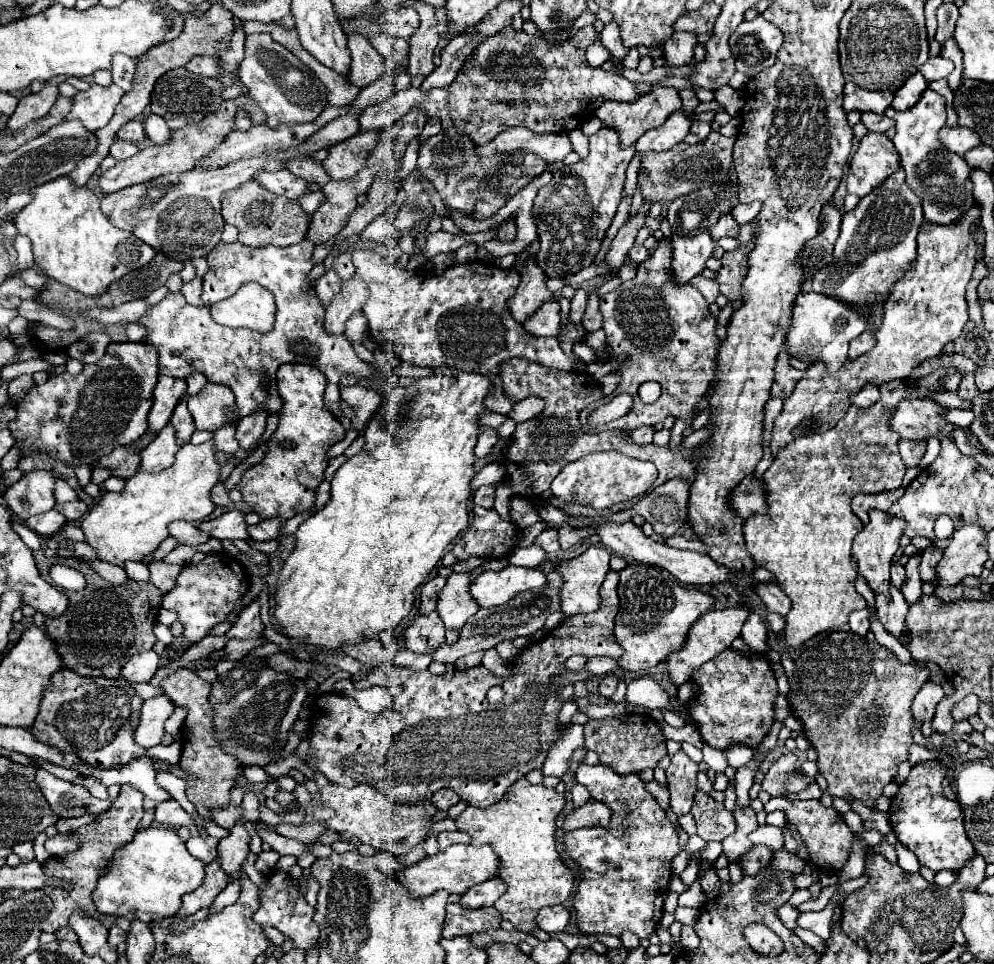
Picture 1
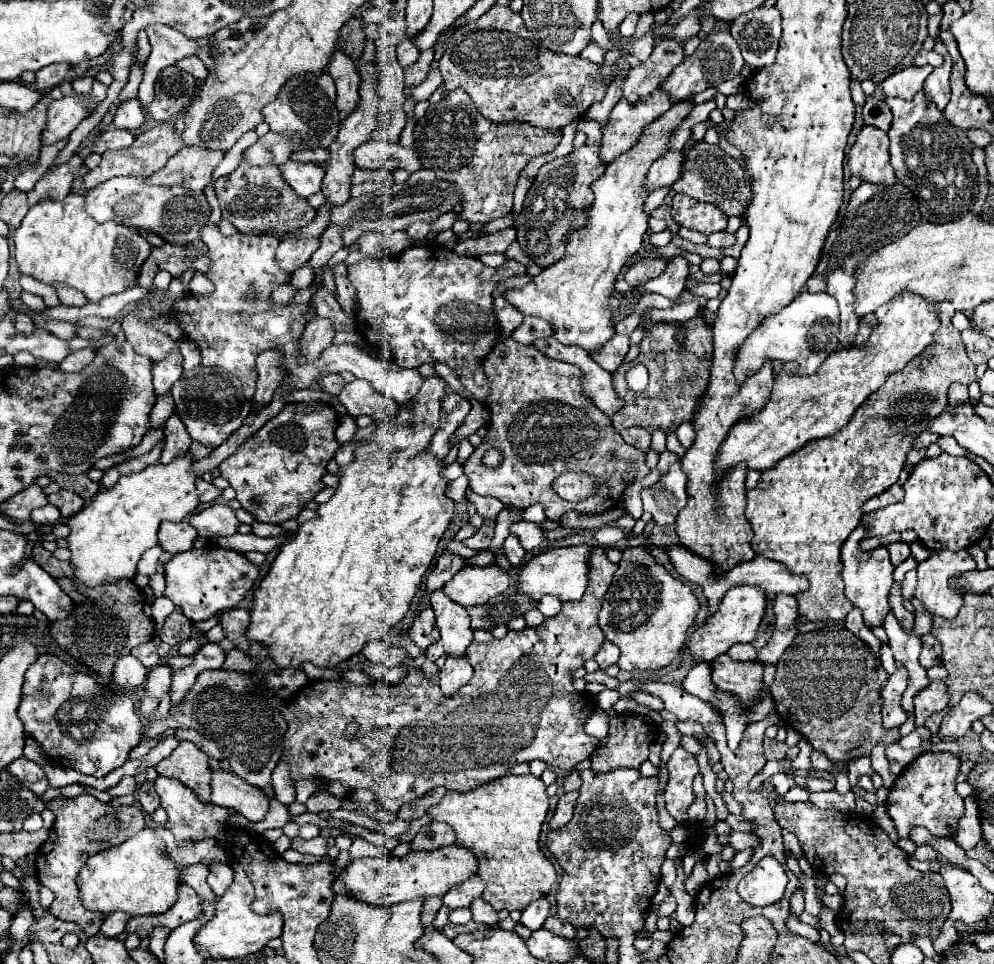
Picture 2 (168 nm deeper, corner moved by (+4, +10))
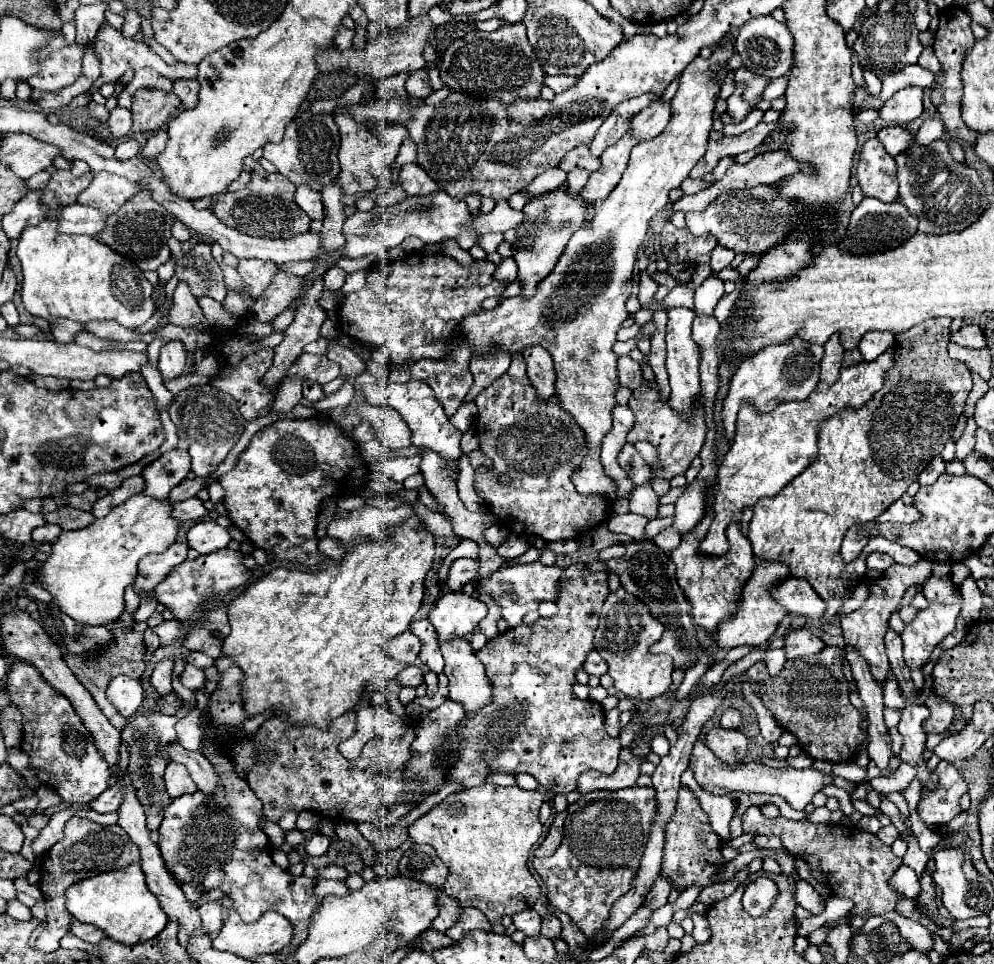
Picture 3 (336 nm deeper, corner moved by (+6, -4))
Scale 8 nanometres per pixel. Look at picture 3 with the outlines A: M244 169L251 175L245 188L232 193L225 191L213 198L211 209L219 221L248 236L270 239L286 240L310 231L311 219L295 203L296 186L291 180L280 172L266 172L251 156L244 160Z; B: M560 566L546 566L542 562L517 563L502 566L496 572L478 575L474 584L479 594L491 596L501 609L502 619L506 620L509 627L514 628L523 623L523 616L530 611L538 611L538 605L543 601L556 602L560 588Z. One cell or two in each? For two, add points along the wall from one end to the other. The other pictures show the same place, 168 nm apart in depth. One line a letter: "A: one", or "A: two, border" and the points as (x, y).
A: one
B: one

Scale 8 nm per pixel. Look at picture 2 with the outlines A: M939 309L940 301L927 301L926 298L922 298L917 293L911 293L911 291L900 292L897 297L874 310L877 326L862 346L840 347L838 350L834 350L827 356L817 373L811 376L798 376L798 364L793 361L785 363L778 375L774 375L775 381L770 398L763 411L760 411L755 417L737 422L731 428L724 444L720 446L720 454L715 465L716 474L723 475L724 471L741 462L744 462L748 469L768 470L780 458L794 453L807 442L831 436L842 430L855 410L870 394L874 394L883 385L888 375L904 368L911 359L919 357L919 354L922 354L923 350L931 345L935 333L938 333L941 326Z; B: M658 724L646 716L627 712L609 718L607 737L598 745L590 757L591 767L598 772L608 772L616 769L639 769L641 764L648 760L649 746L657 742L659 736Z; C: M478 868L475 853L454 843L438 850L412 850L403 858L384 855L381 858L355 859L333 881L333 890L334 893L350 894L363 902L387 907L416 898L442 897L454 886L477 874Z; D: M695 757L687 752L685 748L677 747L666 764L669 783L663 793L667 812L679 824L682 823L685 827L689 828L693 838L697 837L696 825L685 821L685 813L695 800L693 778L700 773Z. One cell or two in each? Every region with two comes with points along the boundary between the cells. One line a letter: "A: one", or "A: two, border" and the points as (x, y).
A: one
B: one
C: one
D: one

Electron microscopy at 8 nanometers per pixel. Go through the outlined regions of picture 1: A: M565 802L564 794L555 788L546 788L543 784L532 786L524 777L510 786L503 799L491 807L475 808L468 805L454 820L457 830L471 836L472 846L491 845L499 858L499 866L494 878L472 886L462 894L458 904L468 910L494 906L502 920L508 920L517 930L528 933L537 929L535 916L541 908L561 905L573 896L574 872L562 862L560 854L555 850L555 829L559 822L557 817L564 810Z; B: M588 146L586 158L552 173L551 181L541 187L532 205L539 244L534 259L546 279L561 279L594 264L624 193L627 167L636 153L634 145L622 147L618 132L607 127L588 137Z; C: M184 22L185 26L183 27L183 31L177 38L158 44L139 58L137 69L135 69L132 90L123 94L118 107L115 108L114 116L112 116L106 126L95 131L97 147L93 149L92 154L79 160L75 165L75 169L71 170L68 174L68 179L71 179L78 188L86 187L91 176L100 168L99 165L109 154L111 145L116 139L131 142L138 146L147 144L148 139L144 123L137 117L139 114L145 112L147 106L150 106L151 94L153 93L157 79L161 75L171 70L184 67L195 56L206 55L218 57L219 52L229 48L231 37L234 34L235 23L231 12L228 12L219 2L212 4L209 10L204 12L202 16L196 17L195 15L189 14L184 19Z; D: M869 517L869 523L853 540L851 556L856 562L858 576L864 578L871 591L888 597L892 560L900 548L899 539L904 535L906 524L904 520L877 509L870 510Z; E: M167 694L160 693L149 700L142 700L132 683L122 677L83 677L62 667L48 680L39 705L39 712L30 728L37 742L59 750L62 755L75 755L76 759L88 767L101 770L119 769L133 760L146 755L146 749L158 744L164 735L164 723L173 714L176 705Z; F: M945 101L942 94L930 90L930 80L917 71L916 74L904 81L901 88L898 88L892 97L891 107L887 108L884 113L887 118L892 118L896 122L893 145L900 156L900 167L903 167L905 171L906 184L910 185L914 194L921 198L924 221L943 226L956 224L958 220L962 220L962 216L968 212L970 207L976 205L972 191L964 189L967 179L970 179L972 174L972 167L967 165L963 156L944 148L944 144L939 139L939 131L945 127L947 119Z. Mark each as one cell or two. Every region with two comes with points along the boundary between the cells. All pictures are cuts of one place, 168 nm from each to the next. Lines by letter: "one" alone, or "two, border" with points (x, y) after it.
A: two, border (497, 875), (505, 885), (505, 889), (494, 902), (494, 905)
B: one
C: two, border (136, 117), (127, 121), (116, 132), (116, 138)
D: one
E: two, border (144, 701), (141, 705), (139, 721), (135, 726), (133, 737), (145, 749)
F: two, border (929, 89), (910, 108), (899, 110), (891, 107)

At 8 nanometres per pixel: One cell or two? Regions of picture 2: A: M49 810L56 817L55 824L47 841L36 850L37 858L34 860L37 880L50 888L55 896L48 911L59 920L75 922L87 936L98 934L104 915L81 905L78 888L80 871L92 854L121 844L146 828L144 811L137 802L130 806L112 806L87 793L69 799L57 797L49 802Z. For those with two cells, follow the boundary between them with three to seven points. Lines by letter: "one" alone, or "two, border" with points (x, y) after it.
A: one

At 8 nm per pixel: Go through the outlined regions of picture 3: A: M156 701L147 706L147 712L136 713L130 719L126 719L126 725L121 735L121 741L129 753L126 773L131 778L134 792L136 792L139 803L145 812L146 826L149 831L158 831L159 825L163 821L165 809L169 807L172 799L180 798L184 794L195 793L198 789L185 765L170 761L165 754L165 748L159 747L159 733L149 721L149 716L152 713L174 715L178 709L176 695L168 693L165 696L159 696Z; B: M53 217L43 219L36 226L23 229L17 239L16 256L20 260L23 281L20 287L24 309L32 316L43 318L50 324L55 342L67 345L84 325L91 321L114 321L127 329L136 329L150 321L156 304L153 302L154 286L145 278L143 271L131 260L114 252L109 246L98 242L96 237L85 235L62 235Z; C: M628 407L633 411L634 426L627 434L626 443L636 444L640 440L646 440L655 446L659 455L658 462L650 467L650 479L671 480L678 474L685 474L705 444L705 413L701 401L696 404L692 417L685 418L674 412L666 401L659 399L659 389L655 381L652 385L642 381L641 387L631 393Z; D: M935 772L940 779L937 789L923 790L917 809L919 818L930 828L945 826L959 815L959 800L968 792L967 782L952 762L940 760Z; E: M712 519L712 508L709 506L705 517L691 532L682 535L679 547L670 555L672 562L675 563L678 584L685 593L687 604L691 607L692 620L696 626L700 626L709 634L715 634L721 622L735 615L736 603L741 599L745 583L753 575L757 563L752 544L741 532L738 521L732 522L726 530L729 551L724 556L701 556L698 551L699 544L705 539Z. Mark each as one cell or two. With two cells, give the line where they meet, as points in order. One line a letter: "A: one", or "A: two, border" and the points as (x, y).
A: two, border (169, 760), (164, 767), (163, 783), (171, 799)
B: two, border (50, 325), (62, 317), (74, 319), (83, 325)
C: one
D: one
E: one

